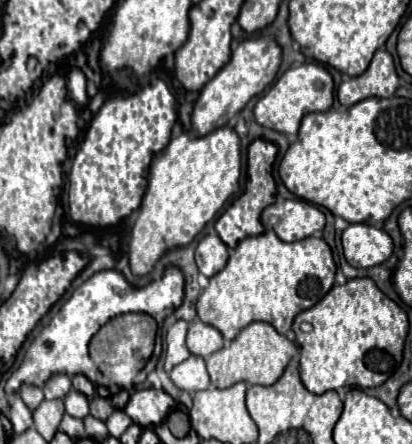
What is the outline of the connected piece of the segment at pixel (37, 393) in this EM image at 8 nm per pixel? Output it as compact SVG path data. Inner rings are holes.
M21 384L19 394L21 394L23 402L25 402L31 410L35 410L35 408L43 402L43 390L37 388L37 386L31 386L31 384Z

